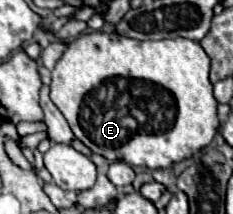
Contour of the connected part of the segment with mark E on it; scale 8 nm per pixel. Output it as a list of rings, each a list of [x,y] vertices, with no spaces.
[[[87,33],[73,39],[51,71],[51,101],[65,115],[73,135],[109,161],[125,161],[149,169],[167,169],[205,145],[217,133],[217,101],[209,81],[209,57],[197,41],[183,37],[137,41],[117,33]]]

